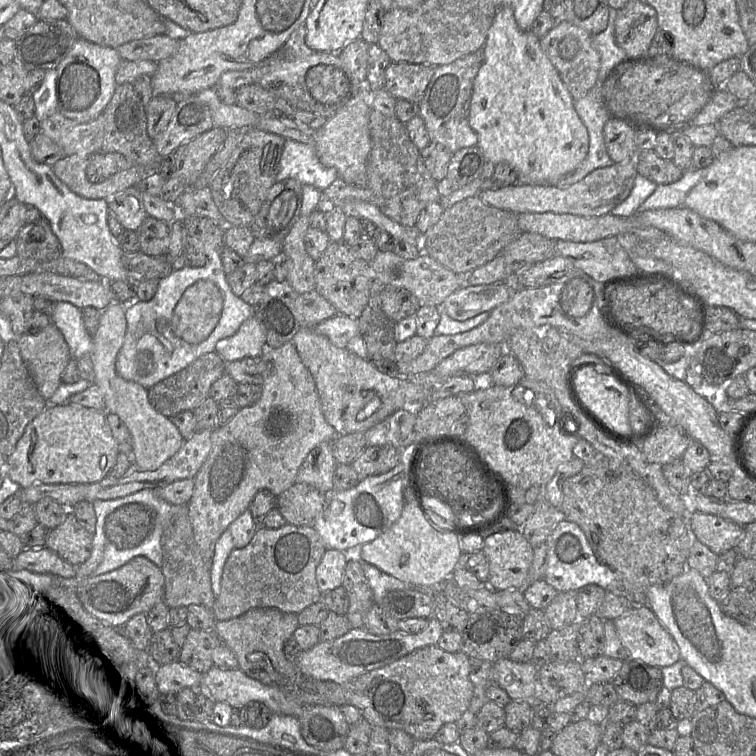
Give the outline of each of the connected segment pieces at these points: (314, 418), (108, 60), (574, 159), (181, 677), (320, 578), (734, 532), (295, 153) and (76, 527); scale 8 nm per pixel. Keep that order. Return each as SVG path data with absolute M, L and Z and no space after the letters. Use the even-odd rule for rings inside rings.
M292 342L278 348L265 347L261 357L270 364L270 373L261 385L261 396L252 405L242 407L223 426L211 434L210 453L194 476L193 495L188 505L188 515L195 541L206 563L211 563L215 544L229 525L246 511L260 490L266 489L276 497L296 482L298 470L309 452L325 441L334 441L335 429L326 421L315 381L302 363Z
M79 37L56 68L57 111L78 123L99 117L117 87L115 76L121 61L116 48L101 46Z
M509 6L498 8L491 27L488 30L484 49L484 60L475 77L469 109L469 125L478 135L478 147L485 157L485 162L490 161L495 165L509 163L518 175L518 183L529 185L555 185L566 174L573 171L586 158L589 149L589 135L587 128L578 116L574 100L561 80L556 68L543 52L540 39L531 31L522 31L515 20L513 9Z
M181 661L155 665L155 678L161 695L177 694L184 688L199 690L201 675L202 673Z
M326 549L320 563L316 568L316 580L322 594L342 587L348 553L340 550Z
M694 510L690 514L690 524L694 540L707 546L716 555L736 549L743 532L743 526L721 515Z
M285 139L275 181L289 178L323 191L338 178L338 175L334 168L321 164L312 142Z
M69 510L64 521L50 530L46 547L68 563L78 567L92 554L93 534L89 533Z

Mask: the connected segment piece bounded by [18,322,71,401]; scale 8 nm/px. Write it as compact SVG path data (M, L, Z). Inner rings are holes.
M52 322L35 334L18 337L21 356L39 393L49 400L62 383L62 374L71 359L68 344L57 326Z

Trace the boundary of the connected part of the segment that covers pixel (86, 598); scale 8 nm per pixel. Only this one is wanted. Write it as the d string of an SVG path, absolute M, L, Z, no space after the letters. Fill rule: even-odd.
M136 556L123 566L77 582L78 597L97 619L111 627L123 627L136 614L148 613L164 596L164 575L160 567L144 556Z

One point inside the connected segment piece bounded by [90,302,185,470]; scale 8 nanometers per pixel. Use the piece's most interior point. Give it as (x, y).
(155, 438)

